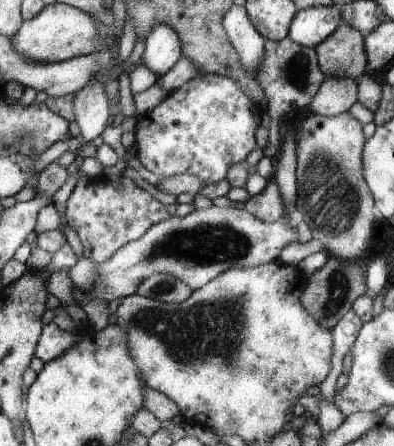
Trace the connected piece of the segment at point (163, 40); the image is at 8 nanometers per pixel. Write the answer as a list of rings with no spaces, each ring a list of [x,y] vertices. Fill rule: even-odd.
[[[157,24],[144,41],[143,62],[156,76],[163,76],[181,58],[181,42],[171,26]]]

